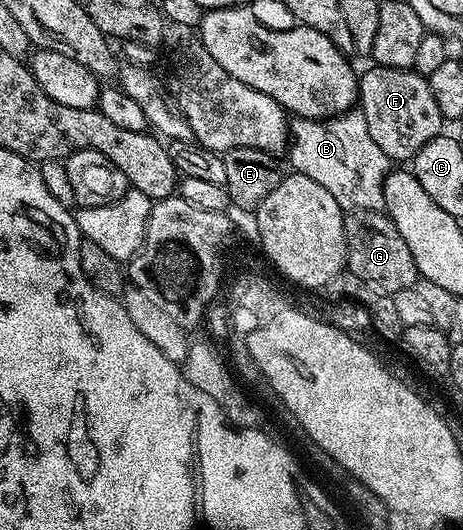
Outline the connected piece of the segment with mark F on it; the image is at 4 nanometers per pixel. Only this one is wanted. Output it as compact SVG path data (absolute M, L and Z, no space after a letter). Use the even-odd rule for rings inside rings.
M369 65L365 72L360 72L357 98L359 110L367 121L367 133L371 133L371 141L375 141L375 145L379 145L391 161L412 160L419 149L427 145L427 141L442 134L443 120L439 105L431 94L428 78L418 71L407 67L395 69Z

